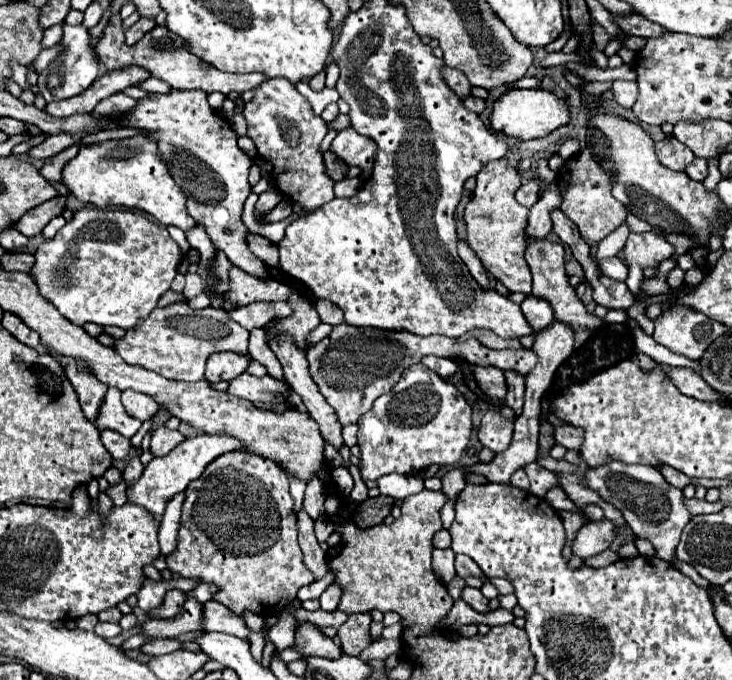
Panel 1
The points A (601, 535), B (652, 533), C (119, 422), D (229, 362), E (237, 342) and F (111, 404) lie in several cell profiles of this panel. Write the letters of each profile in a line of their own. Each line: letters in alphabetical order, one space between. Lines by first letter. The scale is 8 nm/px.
A
B
C F
D
E

